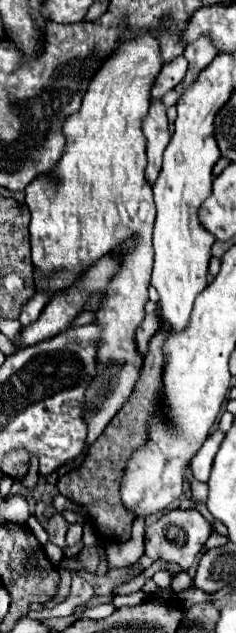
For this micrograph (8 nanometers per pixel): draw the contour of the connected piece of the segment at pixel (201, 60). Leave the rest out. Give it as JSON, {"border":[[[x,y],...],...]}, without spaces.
{"border":[[[198,38],[198,42],[192,42],[192,46],[186,46],[184,56],[190,62],[190,66],[188,66],[186,78],[176,86],[178,96],[182,96],[184,86],[190,86],[196,80],[196,76],[200,74],[200,70],[206,68],[216,54],[218,54],[218,50],[216,50],[216,46],[212,46],[212,42],[208,42],[208,38]]]}

